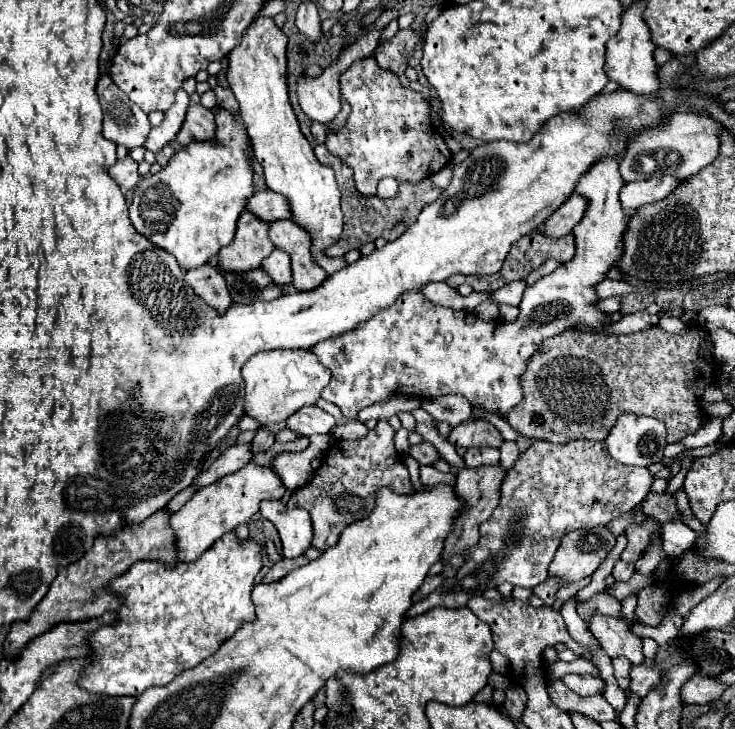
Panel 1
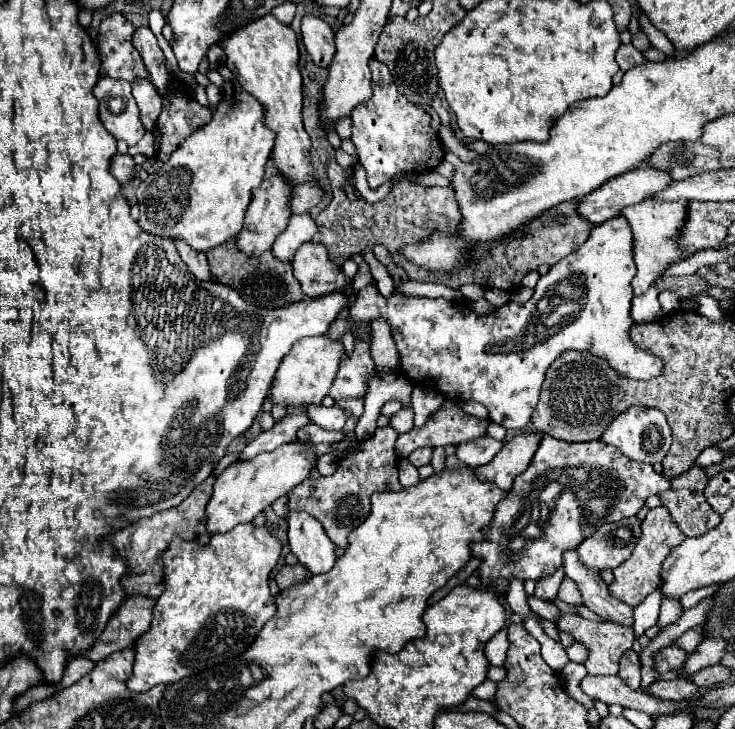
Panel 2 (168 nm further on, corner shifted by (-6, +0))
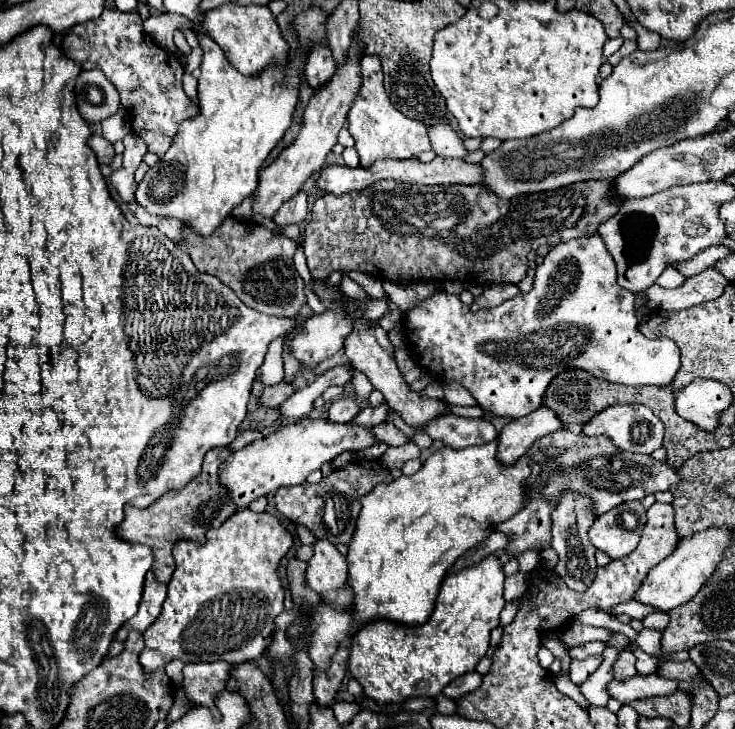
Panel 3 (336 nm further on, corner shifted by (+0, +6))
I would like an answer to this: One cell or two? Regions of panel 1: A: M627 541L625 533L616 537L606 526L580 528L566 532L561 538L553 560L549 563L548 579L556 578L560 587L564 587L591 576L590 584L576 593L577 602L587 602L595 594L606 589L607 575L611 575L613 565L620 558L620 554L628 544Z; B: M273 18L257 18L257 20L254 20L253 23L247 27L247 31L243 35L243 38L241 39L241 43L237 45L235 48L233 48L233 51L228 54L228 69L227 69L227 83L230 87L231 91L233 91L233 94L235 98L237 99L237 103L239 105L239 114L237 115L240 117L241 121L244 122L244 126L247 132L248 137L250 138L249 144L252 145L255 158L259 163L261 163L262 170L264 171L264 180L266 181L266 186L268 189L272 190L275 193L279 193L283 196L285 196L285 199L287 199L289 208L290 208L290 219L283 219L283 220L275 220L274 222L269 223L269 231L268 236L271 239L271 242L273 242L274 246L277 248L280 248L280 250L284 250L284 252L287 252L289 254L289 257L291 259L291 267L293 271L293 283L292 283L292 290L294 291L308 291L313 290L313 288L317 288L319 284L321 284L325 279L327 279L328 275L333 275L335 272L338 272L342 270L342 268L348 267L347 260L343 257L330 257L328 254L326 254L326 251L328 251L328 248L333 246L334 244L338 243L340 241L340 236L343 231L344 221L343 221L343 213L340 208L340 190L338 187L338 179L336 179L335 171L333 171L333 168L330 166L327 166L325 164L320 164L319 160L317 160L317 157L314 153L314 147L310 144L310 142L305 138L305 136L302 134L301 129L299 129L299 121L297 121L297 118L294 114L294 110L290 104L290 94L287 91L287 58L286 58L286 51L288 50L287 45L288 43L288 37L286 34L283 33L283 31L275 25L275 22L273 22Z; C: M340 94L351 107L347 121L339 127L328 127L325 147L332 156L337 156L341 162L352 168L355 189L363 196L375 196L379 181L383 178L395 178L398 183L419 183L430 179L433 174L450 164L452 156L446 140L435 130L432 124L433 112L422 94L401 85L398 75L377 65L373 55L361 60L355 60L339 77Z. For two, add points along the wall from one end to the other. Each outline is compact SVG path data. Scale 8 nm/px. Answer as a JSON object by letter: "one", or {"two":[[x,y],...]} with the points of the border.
{"A":{"two":[[616,537],[615,543],[607,553],[606,558],[591,576]]},"B":{"two":[[290,219],[298,224],[308,235],[310,238],[310,256],[328,274]]},"C":"one"}

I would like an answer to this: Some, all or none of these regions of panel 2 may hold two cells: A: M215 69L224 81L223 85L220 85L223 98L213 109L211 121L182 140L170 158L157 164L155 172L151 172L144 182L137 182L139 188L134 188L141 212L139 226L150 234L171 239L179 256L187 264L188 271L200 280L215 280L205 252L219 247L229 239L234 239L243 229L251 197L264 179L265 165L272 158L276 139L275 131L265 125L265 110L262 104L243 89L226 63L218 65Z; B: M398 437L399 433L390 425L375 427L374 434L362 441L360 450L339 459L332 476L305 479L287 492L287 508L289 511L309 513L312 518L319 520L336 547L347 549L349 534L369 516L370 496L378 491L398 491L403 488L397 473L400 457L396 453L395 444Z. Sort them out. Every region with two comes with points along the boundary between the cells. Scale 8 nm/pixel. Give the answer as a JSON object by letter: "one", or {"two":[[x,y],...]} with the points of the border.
{"A":{"two":[[171,239],[183,239],[196,250],[204,252]]},"B":"one"}

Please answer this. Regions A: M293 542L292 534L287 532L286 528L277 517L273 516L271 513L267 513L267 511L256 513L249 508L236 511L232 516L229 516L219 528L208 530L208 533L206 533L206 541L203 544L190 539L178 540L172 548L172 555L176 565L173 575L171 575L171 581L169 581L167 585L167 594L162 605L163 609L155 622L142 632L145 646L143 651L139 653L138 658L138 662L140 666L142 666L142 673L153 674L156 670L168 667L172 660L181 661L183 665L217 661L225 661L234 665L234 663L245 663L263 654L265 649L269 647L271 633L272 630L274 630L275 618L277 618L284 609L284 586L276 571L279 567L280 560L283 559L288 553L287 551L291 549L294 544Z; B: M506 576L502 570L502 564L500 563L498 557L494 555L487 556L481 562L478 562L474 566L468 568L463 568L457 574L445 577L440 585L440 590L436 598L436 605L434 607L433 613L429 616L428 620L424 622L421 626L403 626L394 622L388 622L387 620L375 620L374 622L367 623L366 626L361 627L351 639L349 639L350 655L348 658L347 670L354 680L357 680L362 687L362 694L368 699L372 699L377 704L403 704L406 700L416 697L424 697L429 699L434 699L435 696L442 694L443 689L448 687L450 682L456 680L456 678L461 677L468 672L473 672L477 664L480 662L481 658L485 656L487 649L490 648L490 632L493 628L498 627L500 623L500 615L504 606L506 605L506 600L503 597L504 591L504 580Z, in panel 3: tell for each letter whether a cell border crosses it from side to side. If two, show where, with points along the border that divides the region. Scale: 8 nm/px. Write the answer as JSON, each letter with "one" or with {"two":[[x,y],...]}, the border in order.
{"A":"one","B":"one"}

